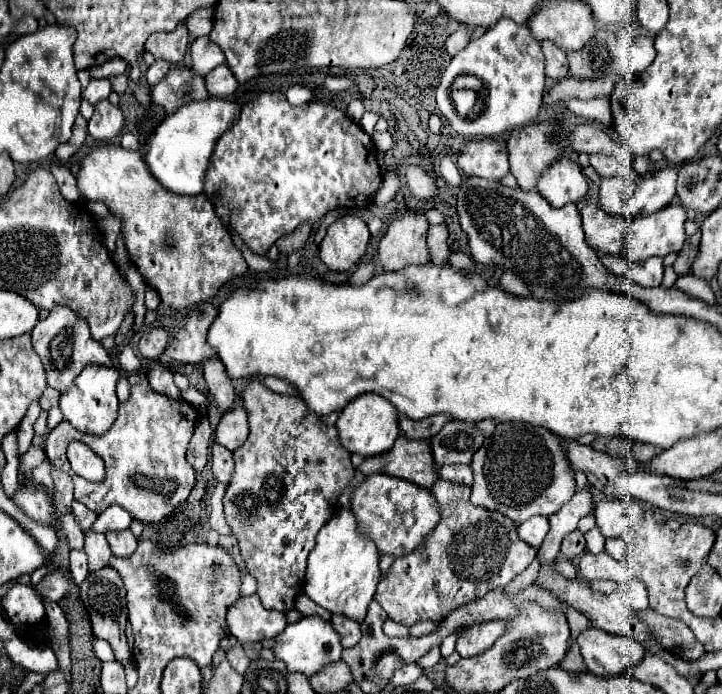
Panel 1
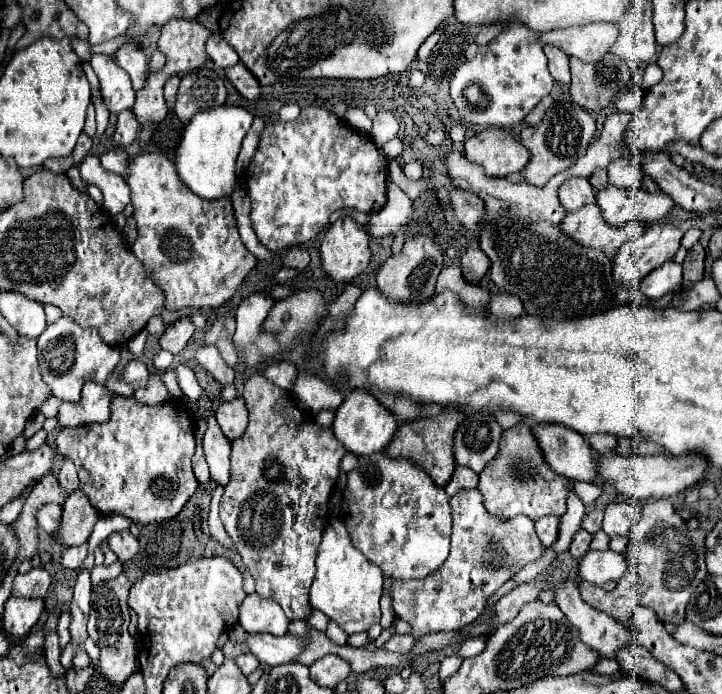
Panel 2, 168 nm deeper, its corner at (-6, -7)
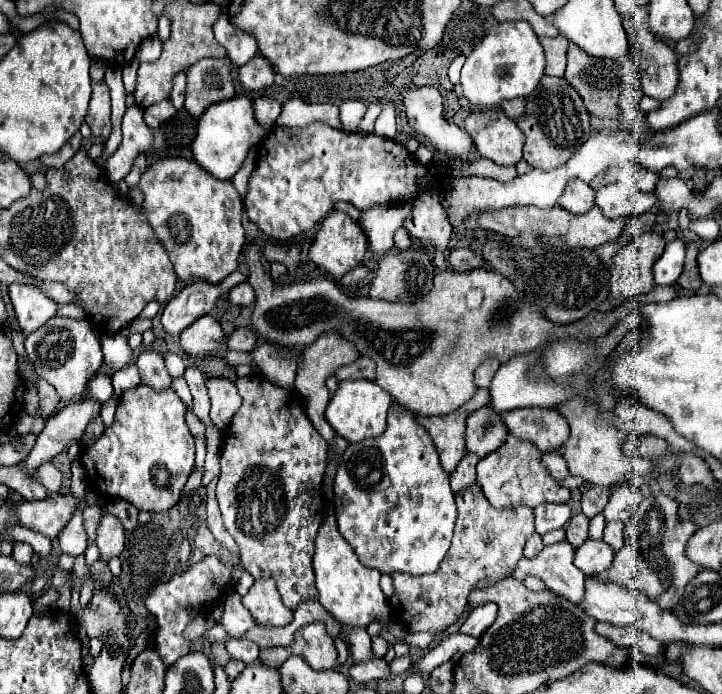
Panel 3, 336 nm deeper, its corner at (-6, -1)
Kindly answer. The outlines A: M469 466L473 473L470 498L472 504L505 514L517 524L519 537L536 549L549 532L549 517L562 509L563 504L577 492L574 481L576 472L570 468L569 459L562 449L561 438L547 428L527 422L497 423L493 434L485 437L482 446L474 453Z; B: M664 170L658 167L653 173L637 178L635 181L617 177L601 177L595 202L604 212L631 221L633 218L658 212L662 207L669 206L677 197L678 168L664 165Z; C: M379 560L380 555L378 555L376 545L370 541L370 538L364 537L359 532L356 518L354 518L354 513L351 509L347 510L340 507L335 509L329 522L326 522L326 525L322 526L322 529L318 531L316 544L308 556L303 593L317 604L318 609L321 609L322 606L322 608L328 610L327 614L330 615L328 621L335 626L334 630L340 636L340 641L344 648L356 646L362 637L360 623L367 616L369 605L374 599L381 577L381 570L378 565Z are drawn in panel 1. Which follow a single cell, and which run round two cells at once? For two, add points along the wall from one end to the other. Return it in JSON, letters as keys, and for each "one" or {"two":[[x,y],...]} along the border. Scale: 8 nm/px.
{"A":{"two":[[548,517],[538,514],[533,515],[517,525]]},"B":"one","C":{"two":[[330,615],[341,614],[359,623]]}}

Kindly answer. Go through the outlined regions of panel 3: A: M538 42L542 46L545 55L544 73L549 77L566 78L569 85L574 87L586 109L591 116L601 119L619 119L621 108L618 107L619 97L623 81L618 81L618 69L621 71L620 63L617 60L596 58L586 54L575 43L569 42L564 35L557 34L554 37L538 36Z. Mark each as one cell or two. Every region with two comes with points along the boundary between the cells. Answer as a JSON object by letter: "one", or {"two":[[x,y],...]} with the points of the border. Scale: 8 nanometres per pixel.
{"A":{"two":[[569,42],[566,46],[564,77]]}}

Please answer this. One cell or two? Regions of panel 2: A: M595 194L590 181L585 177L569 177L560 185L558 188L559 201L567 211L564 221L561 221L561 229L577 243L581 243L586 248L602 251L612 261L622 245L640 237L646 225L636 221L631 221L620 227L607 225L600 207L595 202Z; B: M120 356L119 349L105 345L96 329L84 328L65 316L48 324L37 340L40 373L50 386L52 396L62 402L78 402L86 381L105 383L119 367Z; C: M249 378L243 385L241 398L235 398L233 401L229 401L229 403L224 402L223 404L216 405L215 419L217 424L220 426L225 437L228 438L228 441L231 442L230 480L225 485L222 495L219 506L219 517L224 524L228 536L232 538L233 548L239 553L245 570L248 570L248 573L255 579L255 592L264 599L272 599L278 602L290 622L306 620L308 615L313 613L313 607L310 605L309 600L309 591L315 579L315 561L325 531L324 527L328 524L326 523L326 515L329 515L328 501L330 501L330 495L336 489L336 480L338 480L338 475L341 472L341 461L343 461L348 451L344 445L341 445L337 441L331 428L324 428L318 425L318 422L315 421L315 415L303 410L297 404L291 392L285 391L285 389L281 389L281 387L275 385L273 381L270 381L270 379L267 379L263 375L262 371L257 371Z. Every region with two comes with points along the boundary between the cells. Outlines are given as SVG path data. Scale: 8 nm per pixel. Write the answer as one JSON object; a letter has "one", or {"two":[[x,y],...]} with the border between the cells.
{"A":{"two":[[594,202],[580,208],[567,212]]},"B":"one","C":{"two":[[240,398],[244,401],[248,414],[247,426],[243,434],[231,442]]}}

